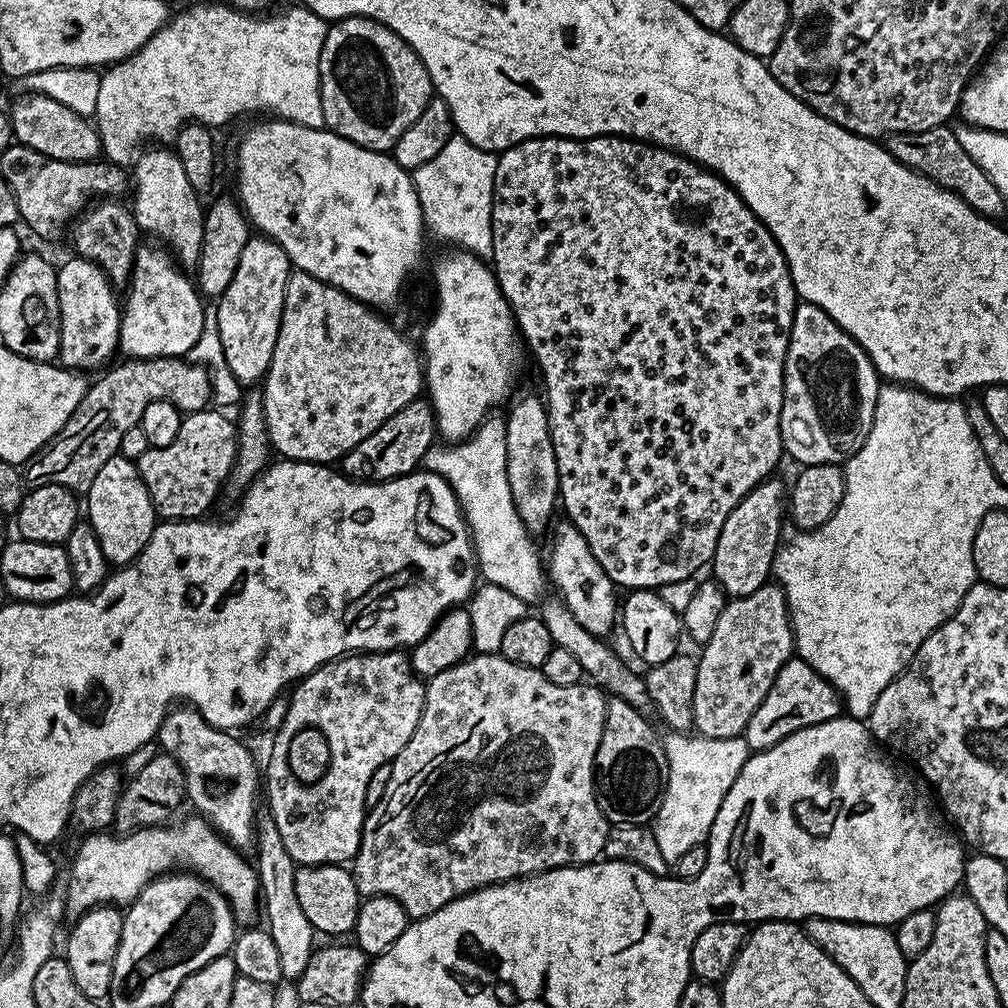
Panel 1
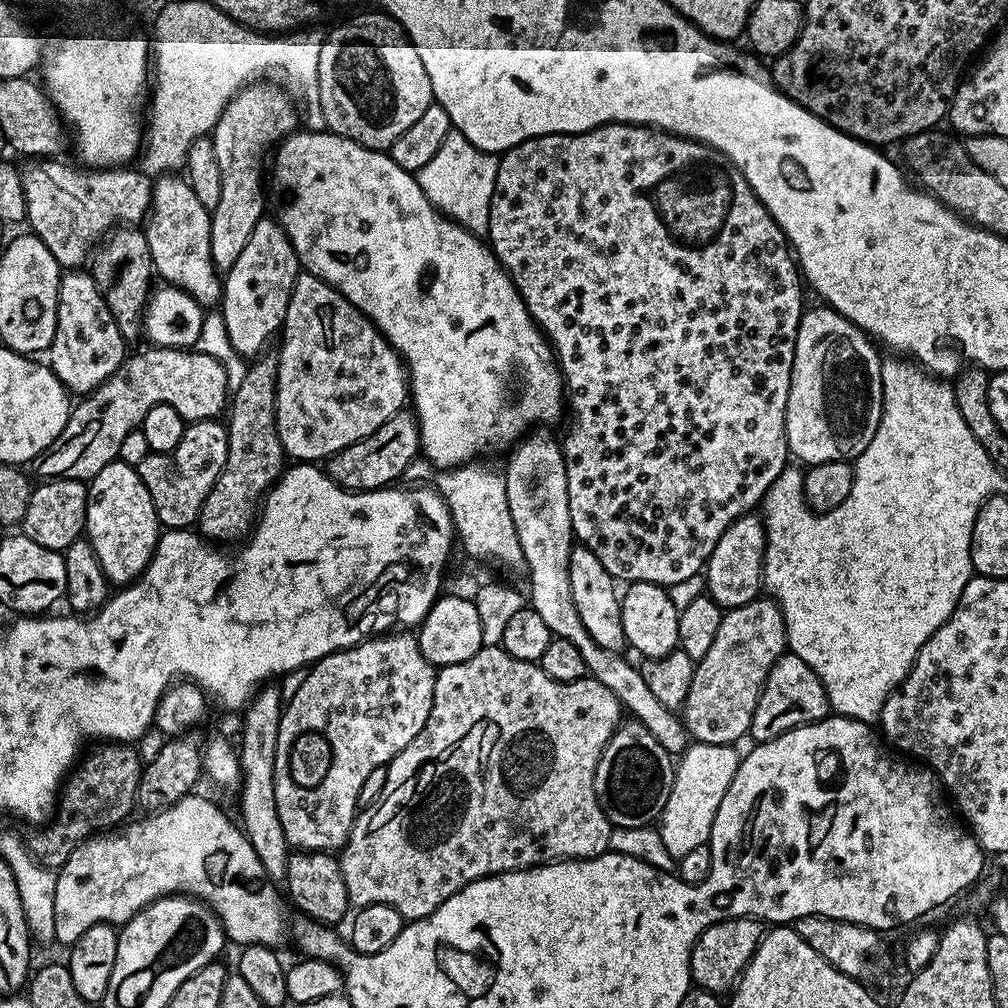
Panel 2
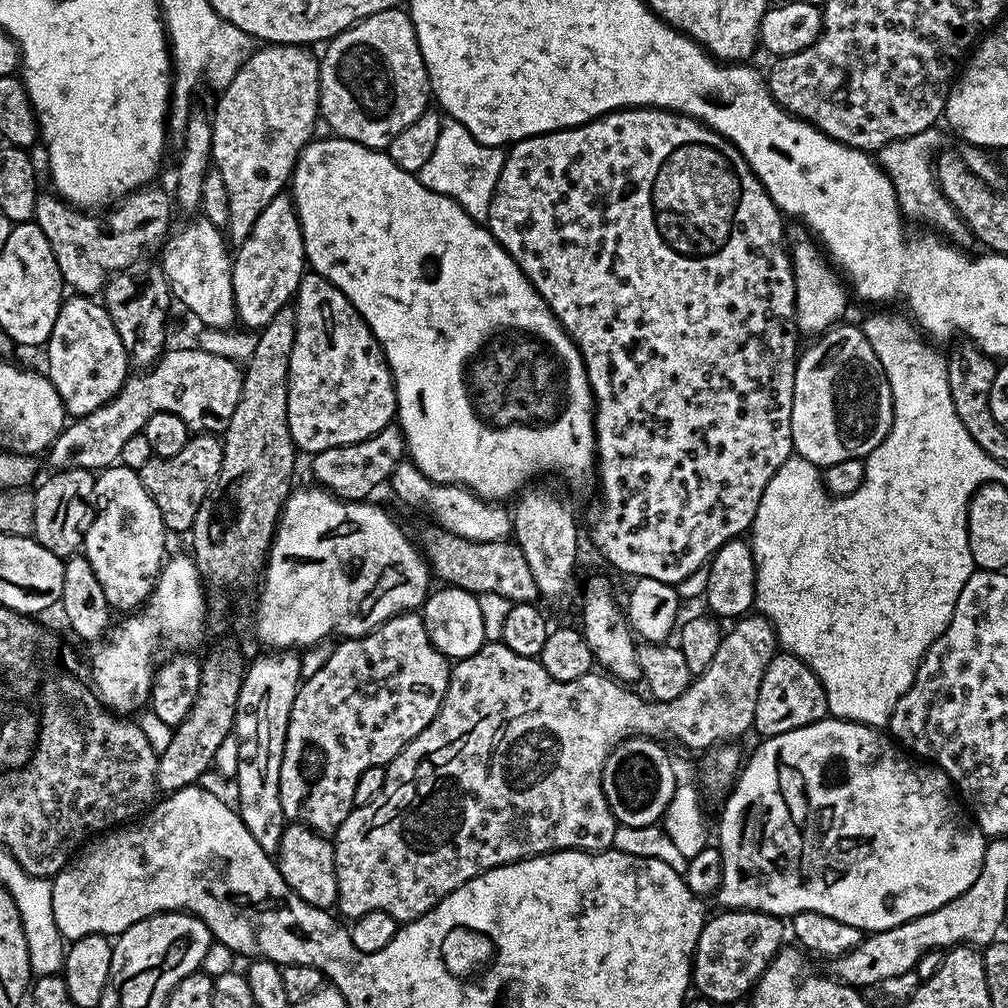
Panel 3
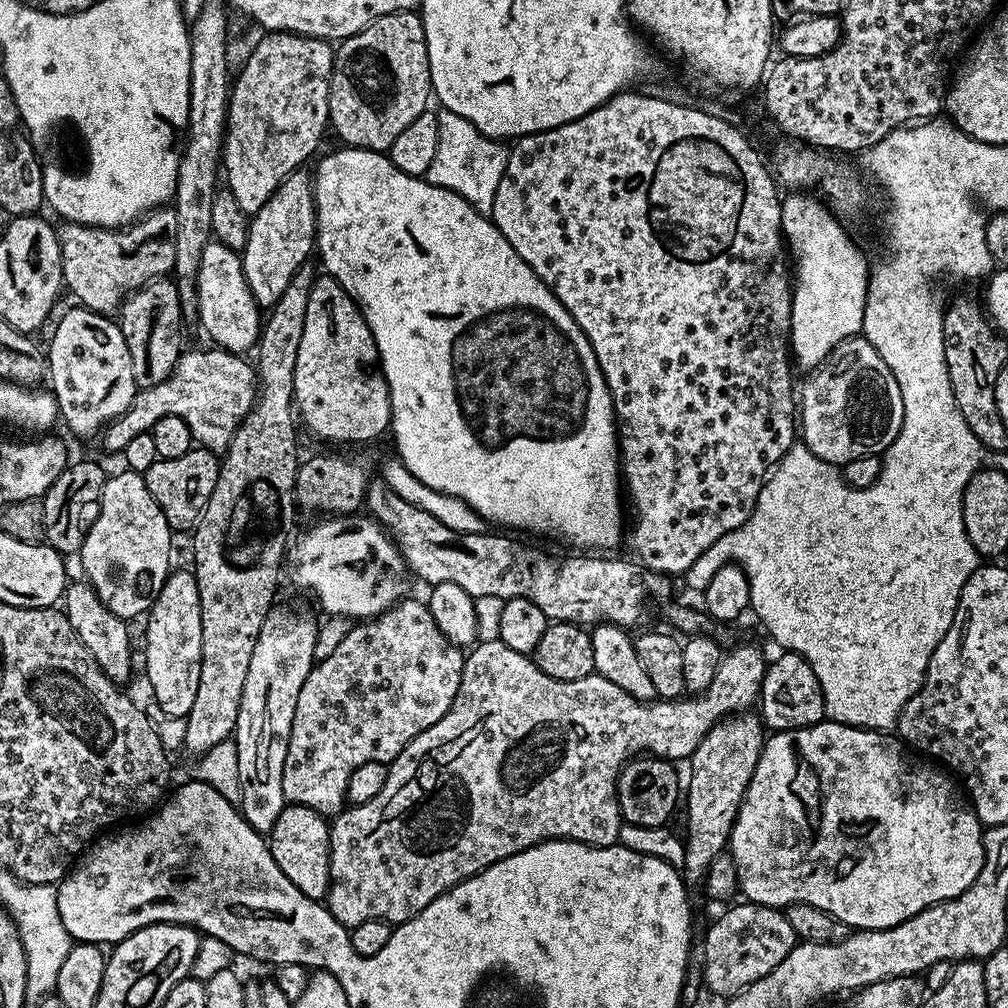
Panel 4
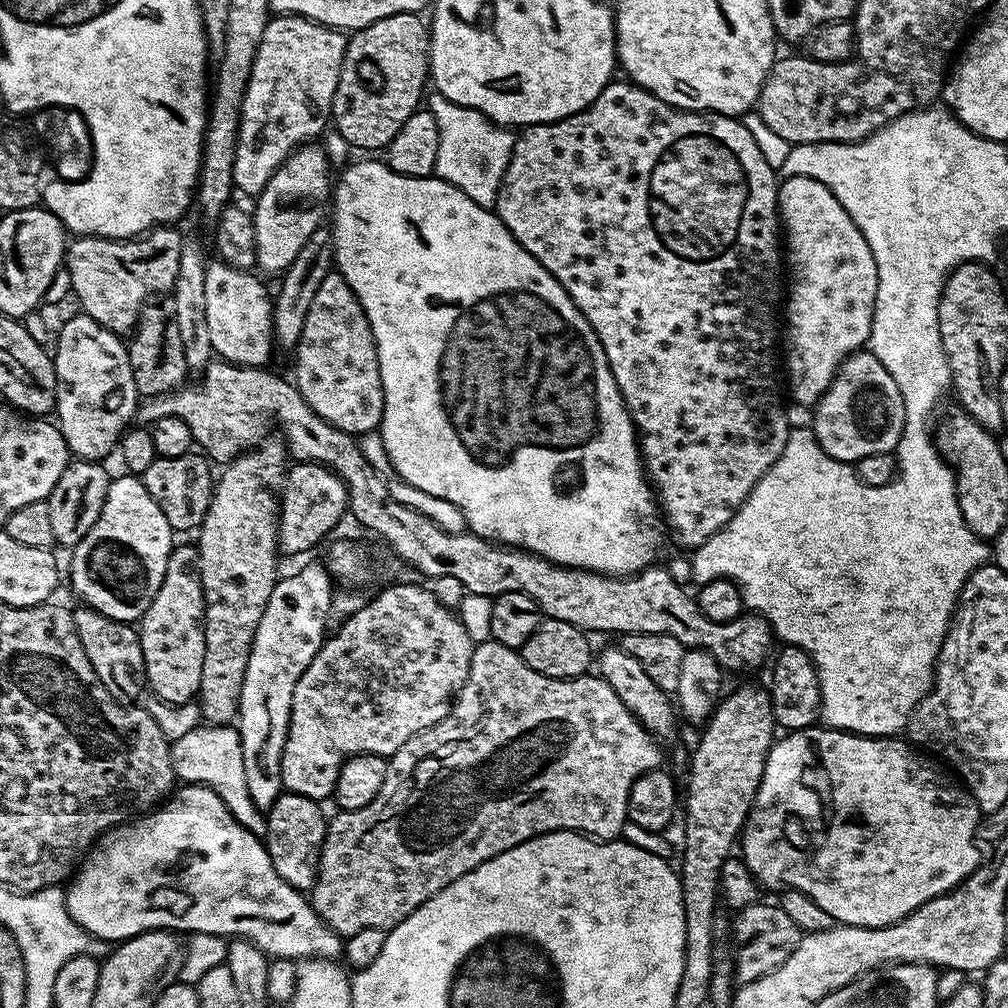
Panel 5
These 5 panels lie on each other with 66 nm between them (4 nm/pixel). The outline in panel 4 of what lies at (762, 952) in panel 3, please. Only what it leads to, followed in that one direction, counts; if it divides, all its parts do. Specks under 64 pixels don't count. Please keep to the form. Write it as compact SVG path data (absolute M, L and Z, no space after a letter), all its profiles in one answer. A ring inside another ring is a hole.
M739 903L728 906L733 908L726 909L704 936L703 987L723 998L737 996L743 988L758 982L758 978L766 978L766 974L770 974L798 943L783 910L761 904Z

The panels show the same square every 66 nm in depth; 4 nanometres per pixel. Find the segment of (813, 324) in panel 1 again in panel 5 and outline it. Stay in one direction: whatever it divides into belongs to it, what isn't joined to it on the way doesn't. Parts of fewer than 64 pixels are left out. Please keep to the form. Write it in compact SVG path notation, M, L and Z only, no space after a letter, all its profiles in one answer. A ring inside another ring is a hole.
M870 350L853 352L840 364L836 371L836 377L830 382L830 386L824 392L823 398L814 405L816 417L810 421L810 427L816 434L816 441L830 454L830 458L855 462L862 458L870 458L870 454L882 454L883 452L895 453L900 447L900 439L906 434L904 428L904 403L900 393L900 384L890 378L890 370L878 362L876 355Z

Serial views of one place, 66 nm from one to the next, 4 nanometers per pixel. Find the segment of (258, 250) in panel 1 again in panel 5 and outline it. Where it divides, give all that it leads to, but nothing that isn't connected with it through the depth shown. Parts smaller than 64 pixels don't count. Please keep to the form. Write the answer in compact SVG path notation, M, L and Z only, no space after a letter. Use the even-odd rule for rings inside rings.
M309 142L300 145L284 159L284 165L266 182L260 195L255 197L252 221L254 222L254 242L256 243L256 268L261 273L276 272L282 274L298 258L298 250L306 246L306 238L314 234L325 223L326 209L330 204L330 193L334 188L334 176L328 173L328 156L319 148L319 143Z

